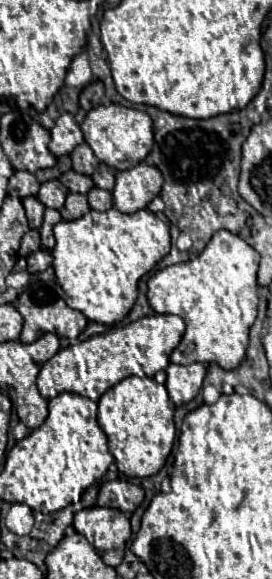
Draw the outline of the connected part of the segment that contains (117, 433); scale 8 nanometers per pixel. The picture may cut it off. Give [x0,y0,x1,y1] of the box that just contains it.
[97,376,175,478]

